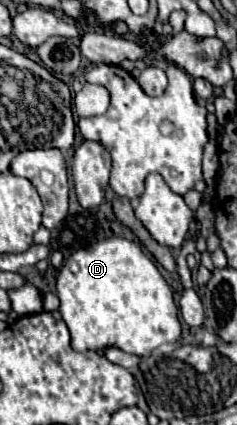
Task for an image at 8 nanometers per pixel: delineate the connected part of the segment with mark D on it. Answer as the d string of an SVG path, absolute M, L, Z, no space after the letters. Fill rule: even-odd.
M110 237L74 251L56 277L60 315L70 329L74 351L98 351L118 347L126 353L146 357L162 343L180 339L178 309L172 289L142 253L124 237Z

